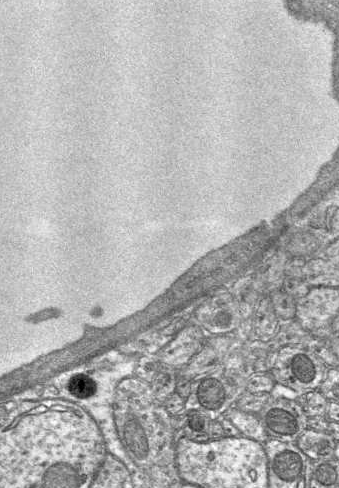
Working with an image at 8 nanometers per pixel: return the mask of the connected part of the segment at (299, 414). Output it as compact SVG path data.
M271 397L257 416L269 438L286 443L296 443L308 428L308 416L302 406L292 399Z

